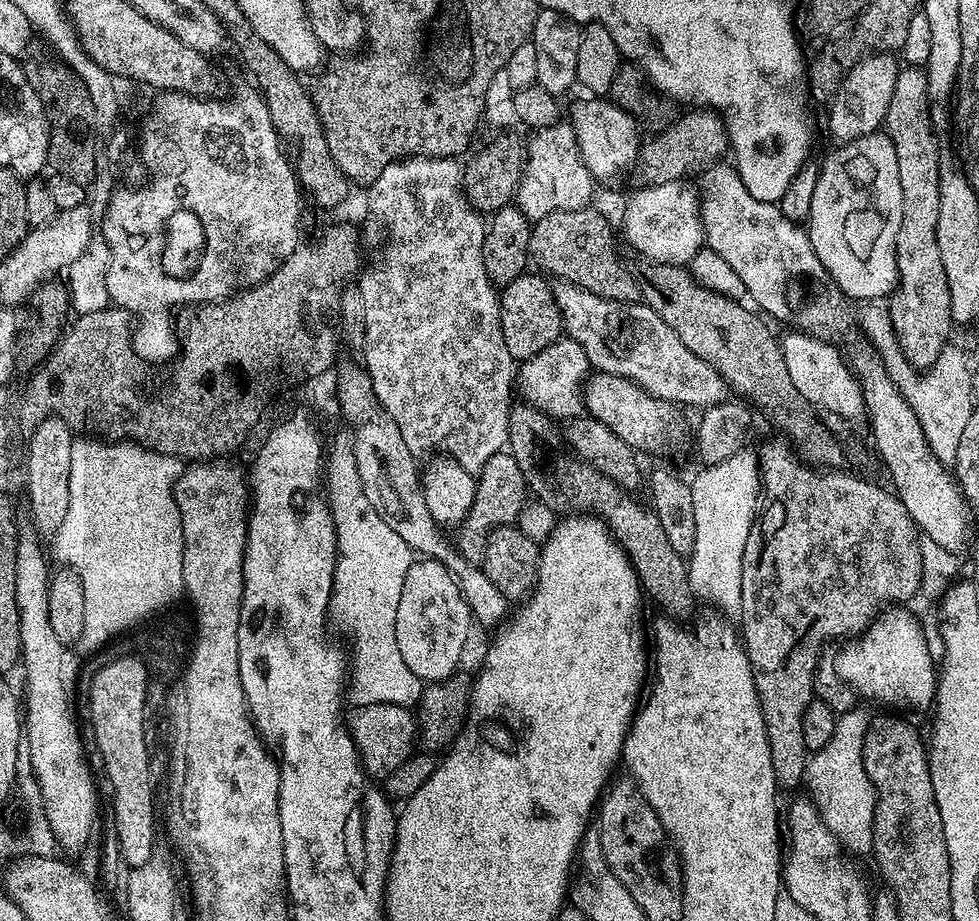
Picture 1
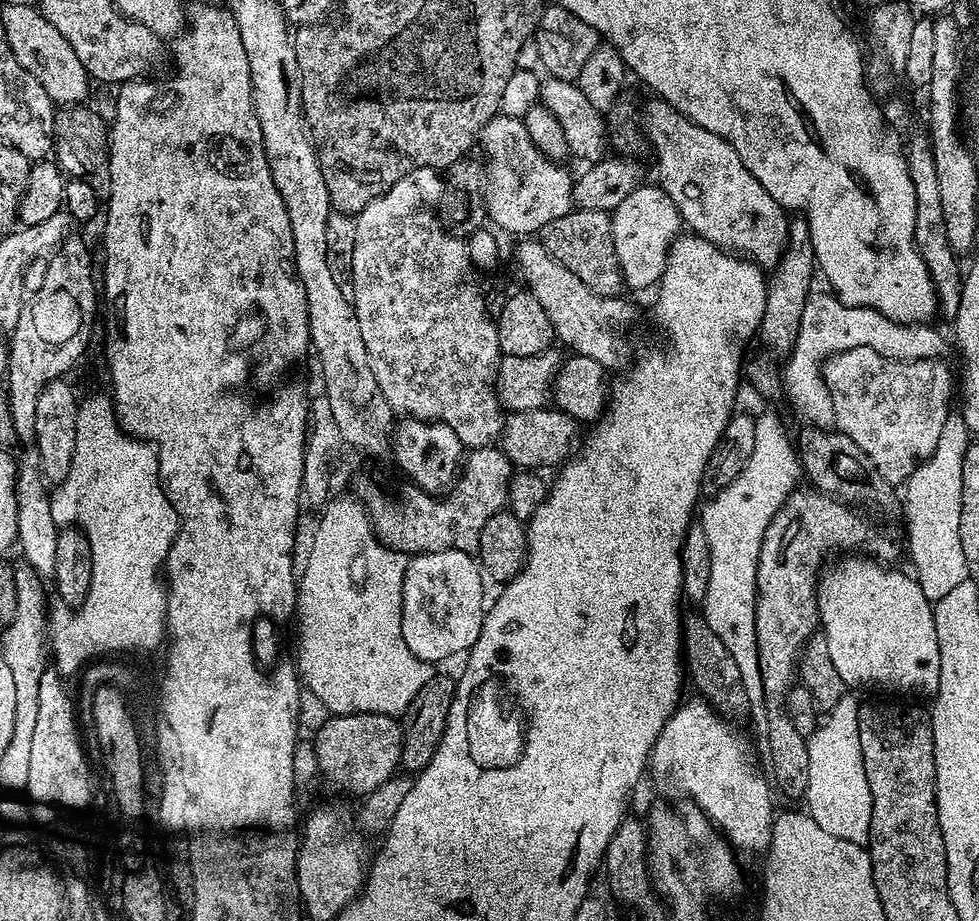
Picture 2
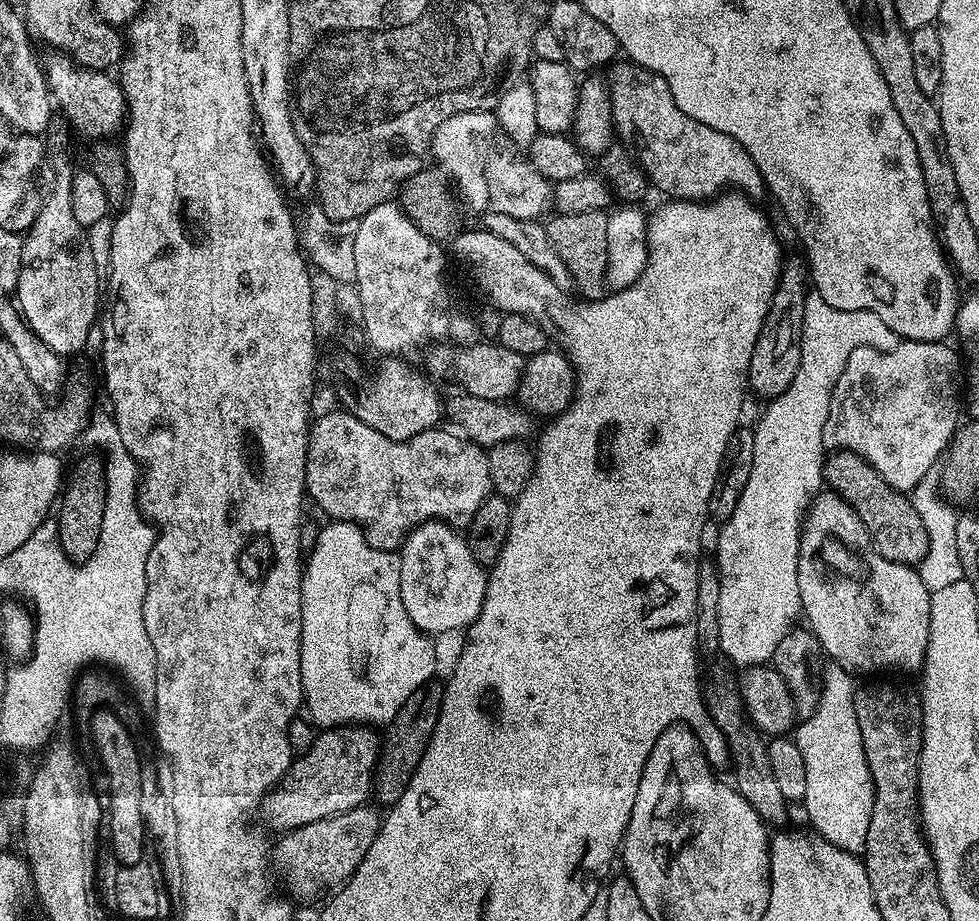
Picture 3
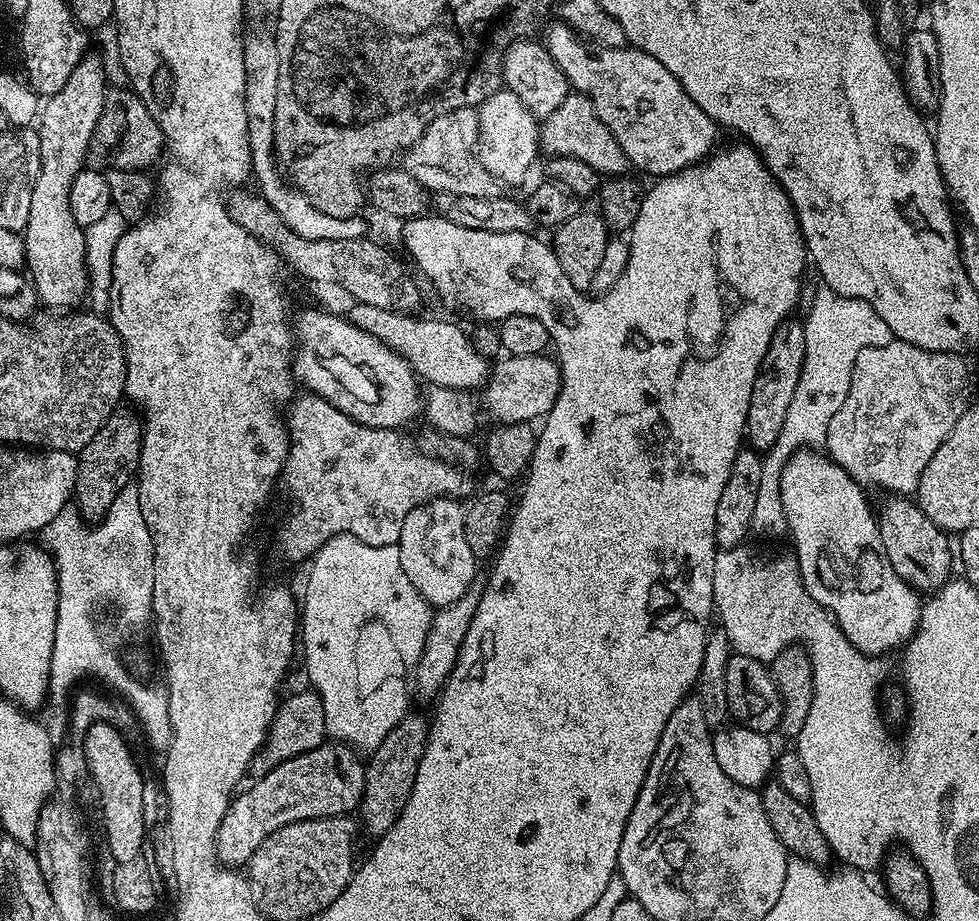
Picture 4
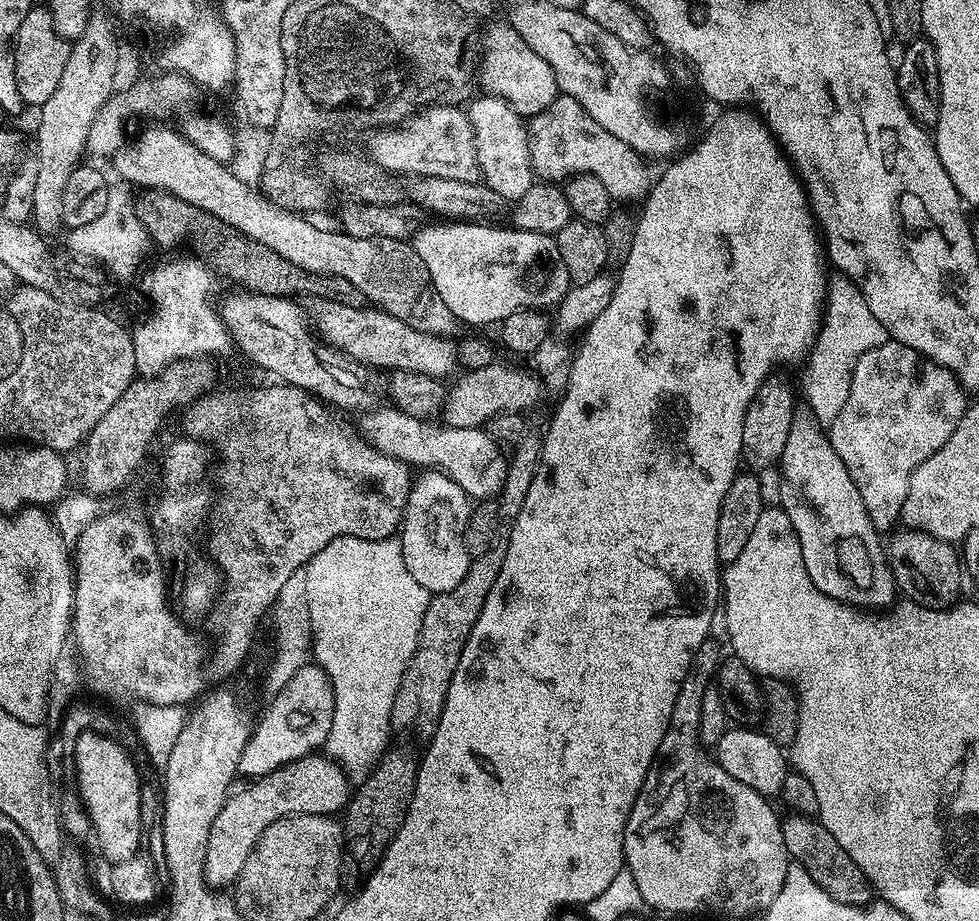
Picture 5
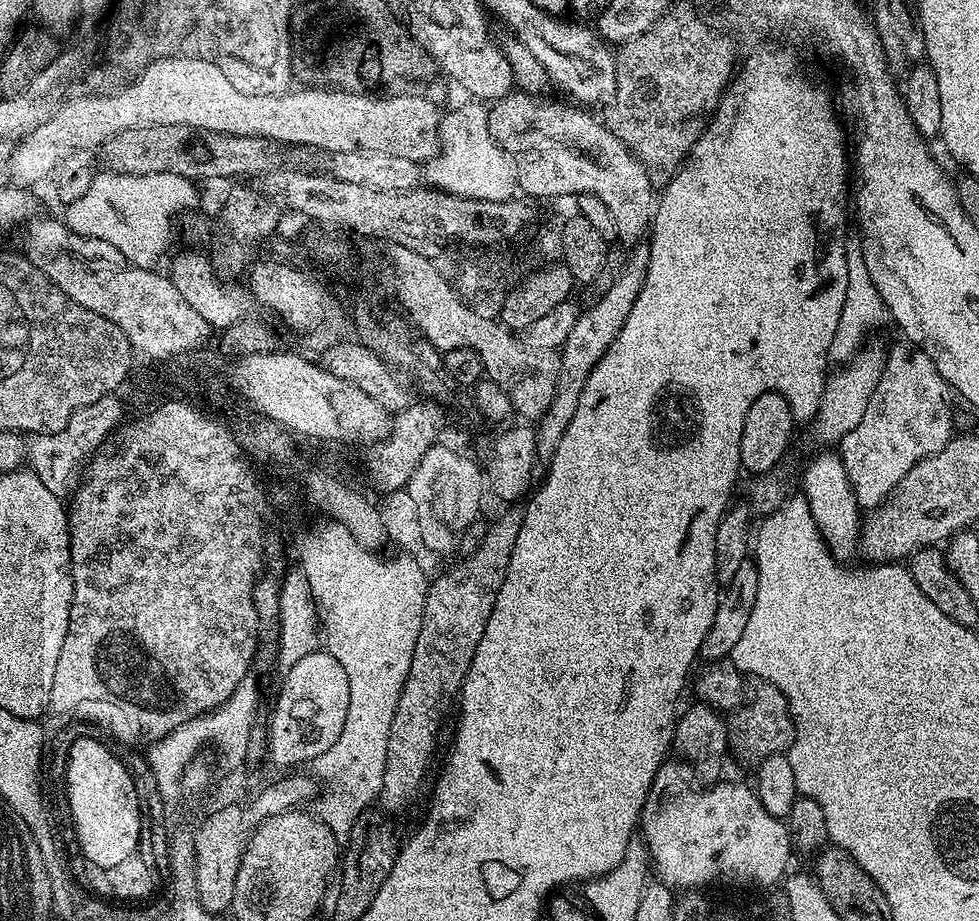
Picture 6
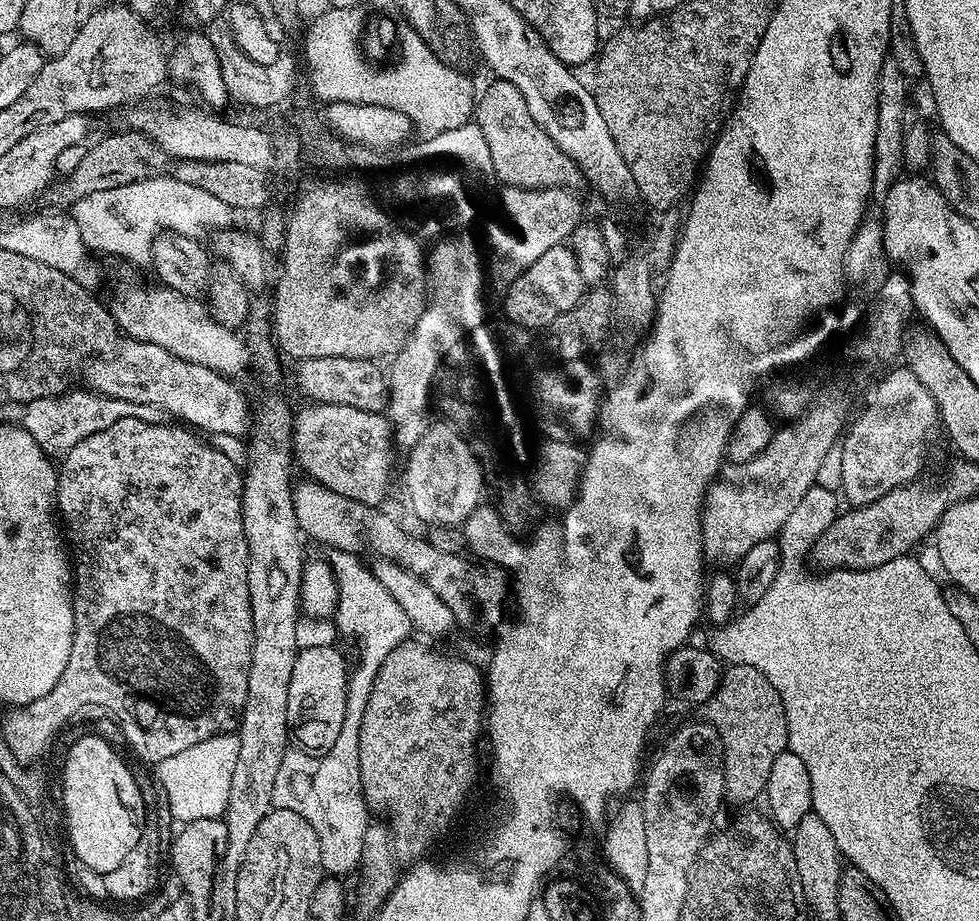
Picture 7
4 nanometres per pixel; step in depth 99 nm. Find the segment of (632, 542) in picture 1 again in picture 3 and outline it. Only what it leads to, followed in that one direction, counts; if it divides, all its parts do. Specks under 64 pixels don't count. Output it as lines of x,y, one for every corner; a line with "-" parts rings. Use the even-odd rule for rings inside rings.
712,664
705,676
703,673
702,704
728,742
731,759
734,761
734,767
736,766
736,791
742,794
742,798
746,798
746,802
750,802
750,806
754,806
754,810
758,810
765,824
775,826
787,818
790,802
782,794
782,789
778,787
778,781
774,778
765,737
759,728
752,725
752,719
749,718
746,706
742,702
737,673
731,667
728,668

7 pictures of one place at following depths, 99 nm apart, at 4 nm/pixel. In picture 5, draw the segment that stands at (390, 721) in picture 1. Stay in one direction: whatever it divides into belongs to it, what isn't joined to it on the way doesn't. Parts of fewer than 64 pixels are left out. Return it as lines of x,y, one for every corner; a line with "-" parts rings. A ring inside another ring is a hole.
324,754
303,756
294,762
283,764
270,774
253,779
249,784
252,784
249,788
244,788
241,792
233,791
229,795
222,810
218,810
218,818
214,818
210,826
204,880
213,890
224,890
227,884
228,887
235,885
236,879
242,874
242,866
246,866
246,858
250,858
258,838
262,838
270,822
300,814
340,814
350,799
348,776
335,760

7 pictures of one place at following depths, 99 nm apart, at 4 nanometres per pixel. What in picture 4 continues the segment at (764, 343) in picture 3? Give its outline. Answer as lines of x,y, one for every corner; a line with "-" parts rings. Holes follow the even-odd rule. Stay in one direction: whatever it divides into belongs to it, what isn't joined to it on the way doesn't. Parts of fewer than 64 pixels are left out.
790,318
784,321
772,335
770,346
763,356
762,366
751,390
745,433
749,445
755,451
768,451
778,440
785,422
786,410
790,408
798,378
801,377
802,362
805,358
805,330
803,323
795,320

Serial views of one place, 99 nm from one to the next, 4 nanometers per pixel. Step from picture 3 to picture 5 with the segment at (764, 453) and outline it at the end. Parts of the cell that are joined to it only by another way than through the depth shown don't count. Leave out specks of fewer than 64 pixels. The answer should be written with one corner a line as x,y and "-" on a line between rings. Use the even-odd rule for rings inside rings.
847,278
840,283
838,294
832,292
826,298
825,317
820,333
816,336
816,345
808,353
803,365
803,401
825,426
838,418
838,410
842,410
842,406
846,406
846,398
850,398
850,382
854,378
854,366
858,366
858,358
862,358
866,350
874,350
874,346
882,346
890,339
882,322
871,314
860,288

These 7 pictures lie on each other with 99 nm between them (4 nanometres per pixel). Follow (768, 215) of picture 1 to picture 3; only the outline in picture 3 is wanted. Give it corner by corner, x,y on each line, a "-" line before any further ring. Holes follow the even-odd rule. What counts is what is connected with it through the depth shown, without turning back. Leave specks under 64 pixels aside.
631,62
623,63
611,69
612,80
610,76
614,132
630,149
653,189
661,188
668,198
701,202
721,195
725,189
739,190
749,198
765,195
758,166
734,138
682,114
661,76

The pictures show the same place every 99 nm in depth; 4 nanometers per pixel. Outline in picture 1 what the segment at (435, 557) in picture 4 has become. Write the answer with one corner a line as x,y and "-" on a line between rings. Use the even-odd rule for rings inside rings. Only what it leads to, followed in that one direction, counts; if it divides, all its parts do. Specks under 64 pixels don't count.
420,558
412,563
402,586
402,598
398,598
396,637
406,666
418,674
421,682
447,680
457,671
456,663
468,644
472,624
472,611
468,609
452,571
436,560

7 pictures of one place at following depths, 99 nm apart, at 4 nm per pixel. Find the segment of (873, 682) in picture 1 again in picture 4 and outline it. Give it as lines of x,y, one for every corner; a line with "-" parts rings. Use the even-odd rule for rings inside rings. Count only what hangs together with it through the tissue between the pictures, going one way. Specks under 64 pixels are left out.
801,450
793,454
786,462
786,466
780,475
780,497
782,498
782,506
784,507
784,523
787,531
792,531
792,544
796,547
794,559
800,570
800,578
804,581
804,589
810,594
810,598
814,598
814,602
818,602
835,620
836,625
843,630
846,638
850,641
859,652
864,652
867,656
873,658
883,657
883,652
892,652
903,649
908,640
916,633
916,629
920,626
920,609
922,607
921,597
916,589
911,588
902,578
898,578
898,574
894,574
894,566
890,566
890,558
886,558
886,550
882,546
882,538
880,537
880,527
876,525
877,513
874,508
868,505
865,489
856,483
854,478
850,478
850,474
846,474
846,470
842,470
831,460
823,451
820,450

